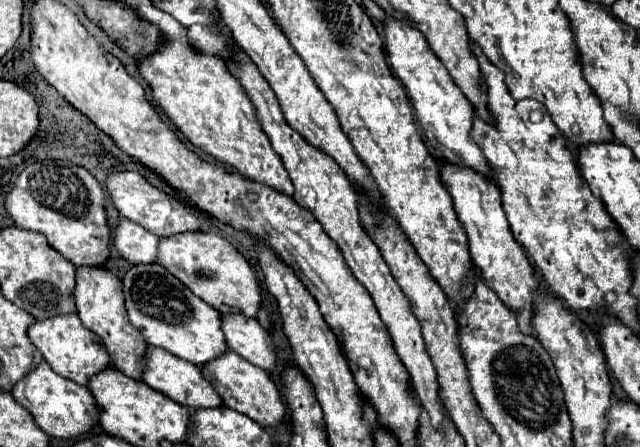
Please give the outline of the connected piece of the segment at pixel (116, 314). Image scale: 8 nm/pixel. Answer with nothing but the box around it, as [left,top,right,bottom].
[74,266,148,380]

